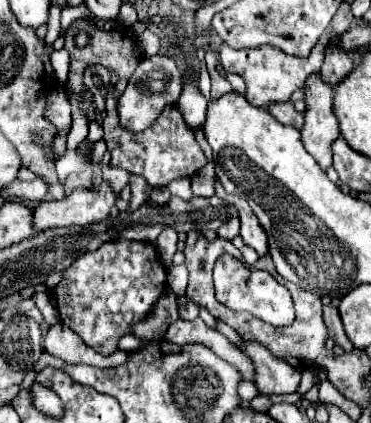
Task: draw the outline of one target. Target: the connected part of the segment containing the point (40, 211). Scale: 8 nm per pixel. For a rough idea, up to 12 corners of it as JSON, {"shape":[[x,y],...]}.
{"shape":[[74,190],[34,210],[34,230],[90,226],[106,220],[116,196]]}

